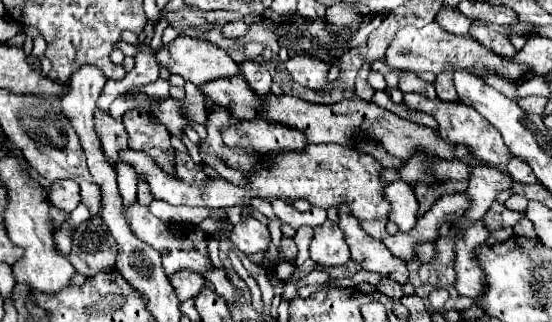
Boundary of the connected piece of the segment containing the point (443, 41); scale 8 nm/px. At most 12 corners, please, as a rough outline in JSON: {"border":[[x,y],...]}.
{"border":[[436,22],[400,28],[384,60],[394,70],[440,74],[444,66],[520,80],[472,36]]}

